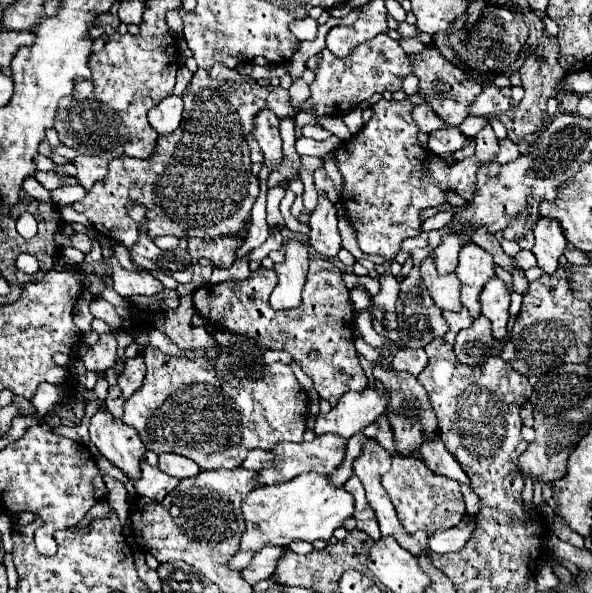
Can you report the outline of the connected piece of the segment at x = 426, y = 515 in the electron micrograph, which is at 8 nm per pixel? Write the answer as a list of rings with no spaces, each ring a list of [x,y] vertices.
[[[415,455],[393,457],[393,465],[389,473],[383,475],[381,483],[389,493],[391,503],[397,509],[399,521],[407,533],[415,533],[415,531],[435,533],[439,529],[449,529],[449,527],[455,527],[465,515],[465,501],[463,501],[459,483],[449,477],[431,473],[431,469],[427,469],[423,459]]]

